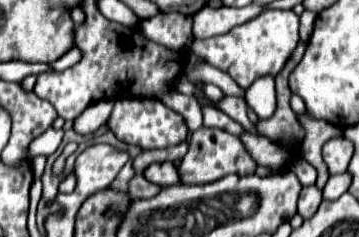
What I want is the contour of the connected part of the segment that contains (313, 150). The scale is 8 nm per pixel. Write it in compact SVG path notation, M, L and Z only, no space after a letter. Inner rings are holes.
M310 118L308 126L304 126L304 128L306 128L306 140L302 142L300 154L302 154L304 160L308 160L318 170L316 186L322 190L330 174L328 174L328 170L324 166L324 160L322 160L320 150L322 150L322 146L324 146L326 140L330 140L330 138L334 138L334 136L340 134L340 128L338 126L332 126L330 122L314 120L314 118Z

